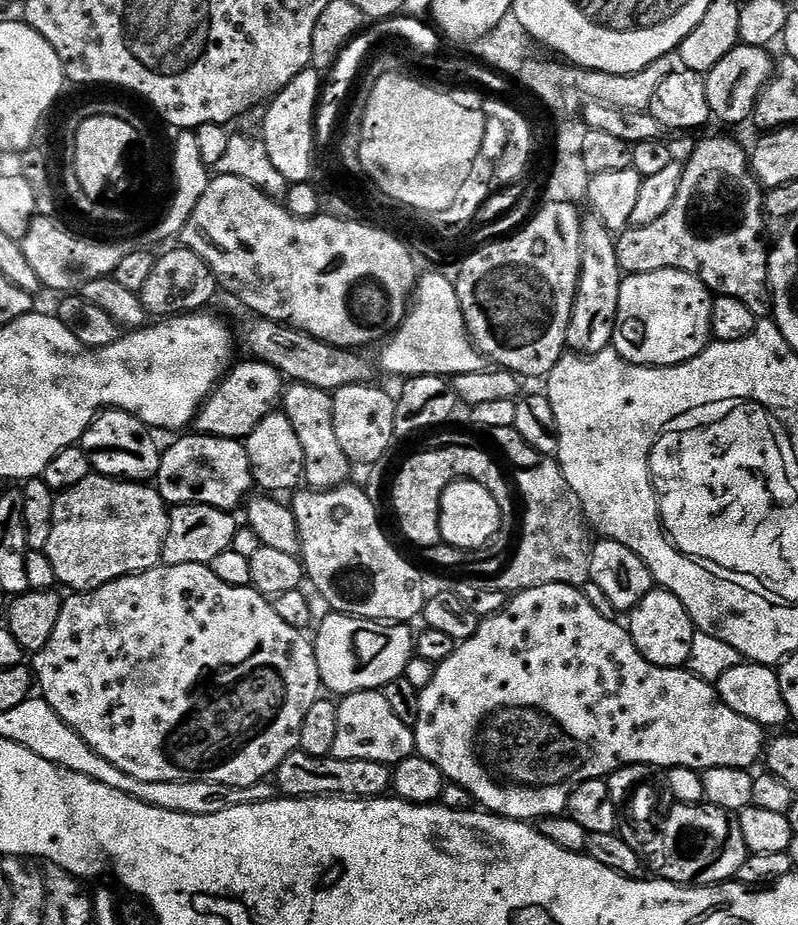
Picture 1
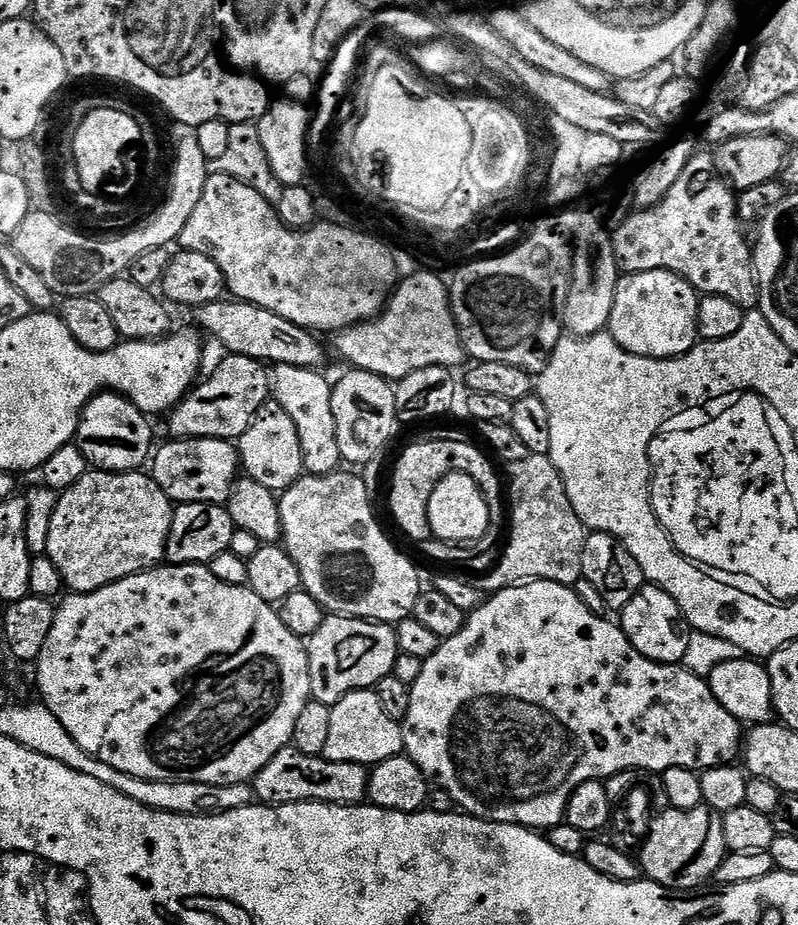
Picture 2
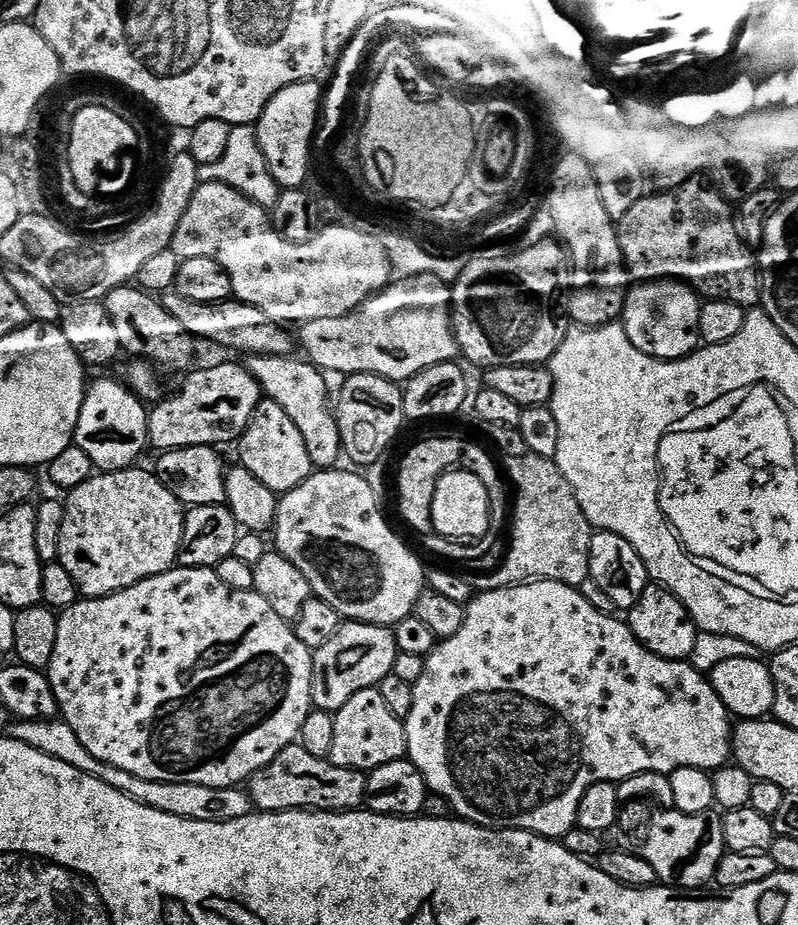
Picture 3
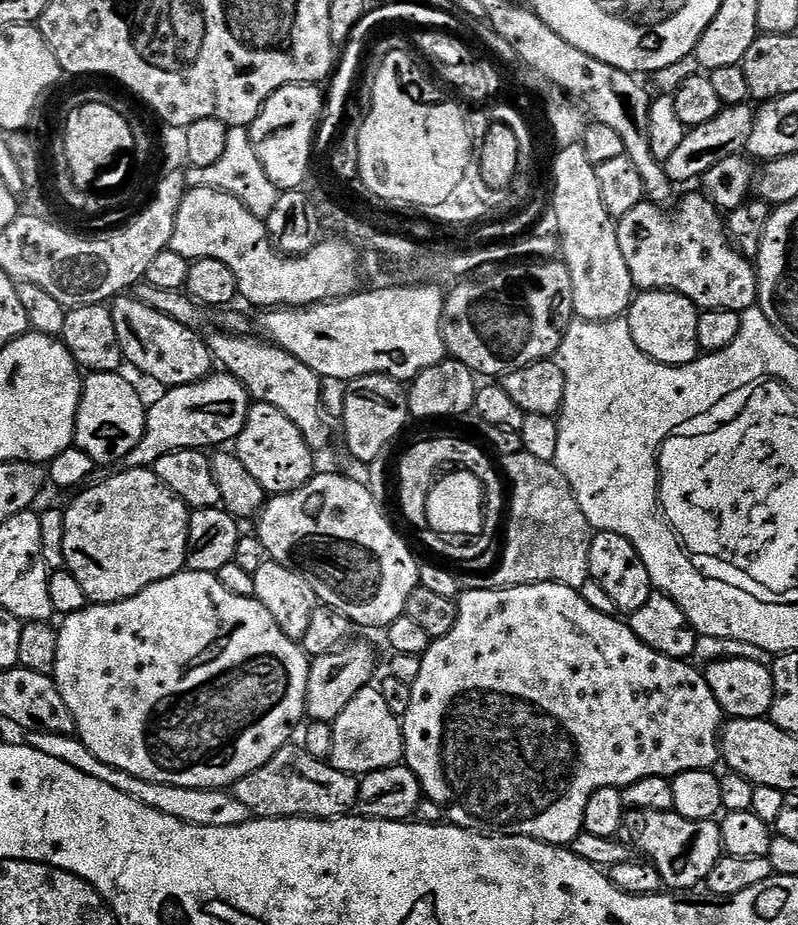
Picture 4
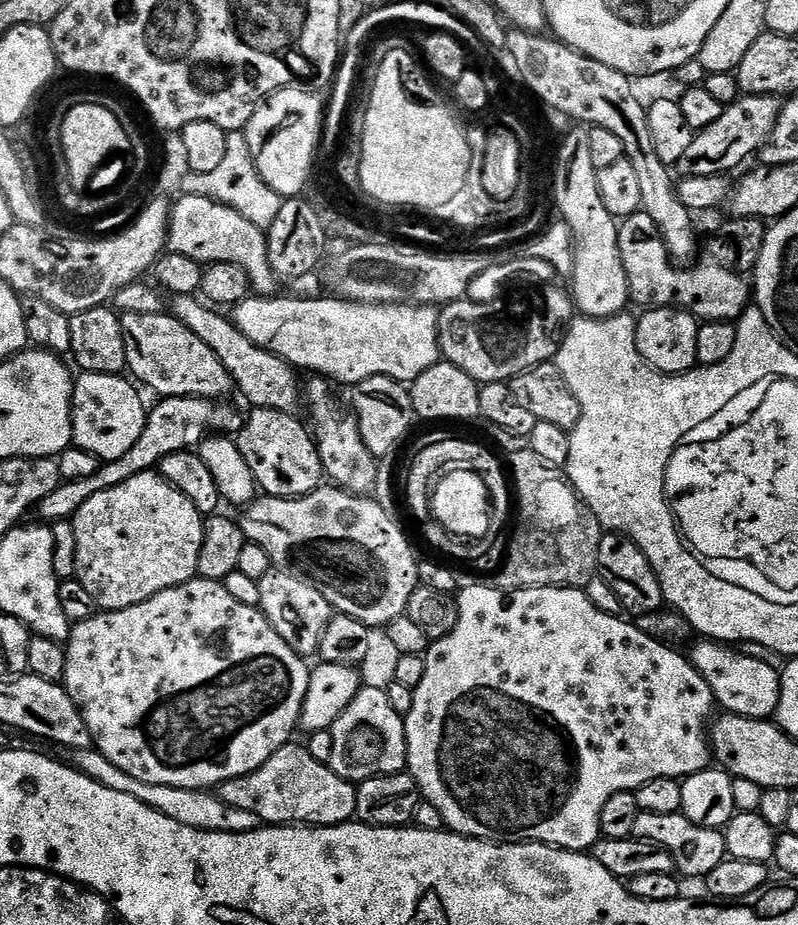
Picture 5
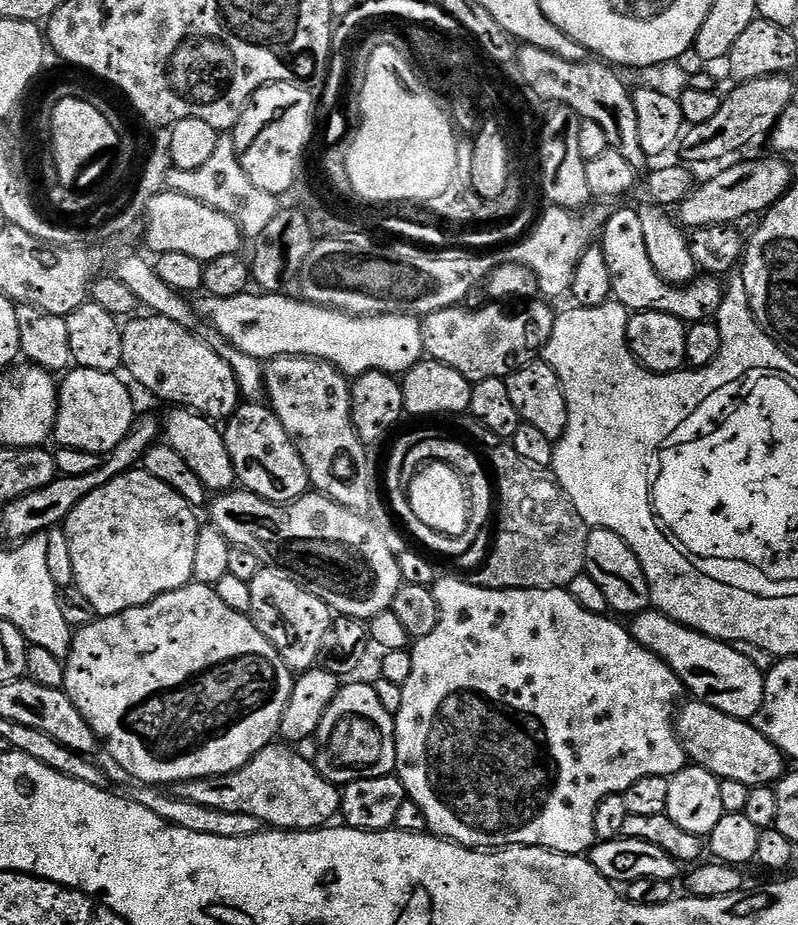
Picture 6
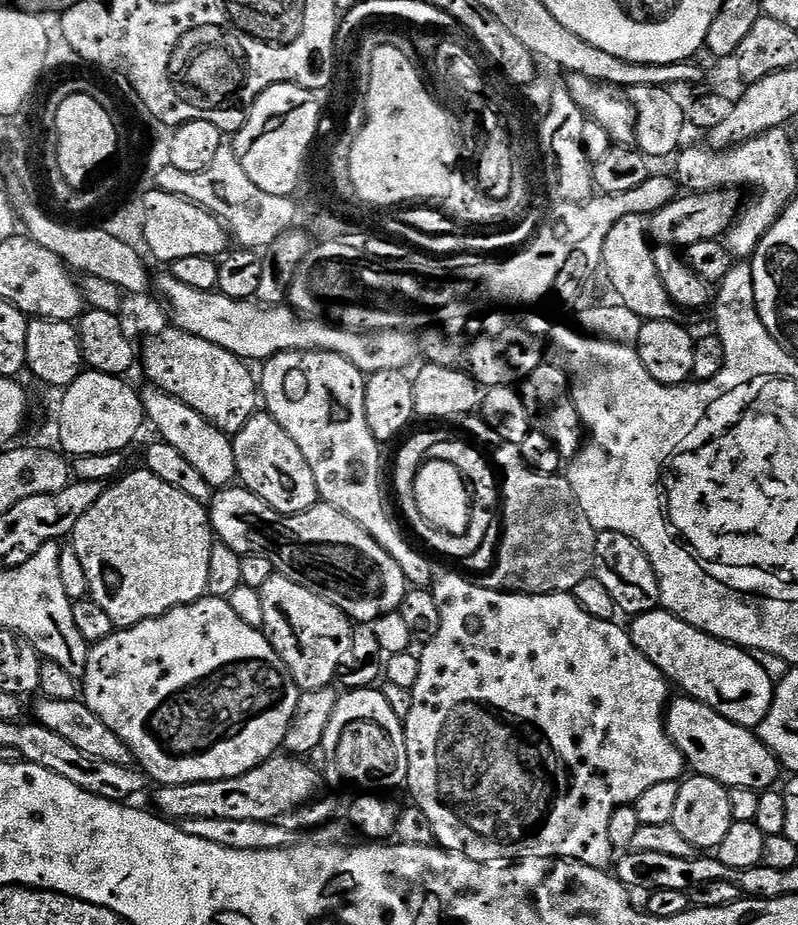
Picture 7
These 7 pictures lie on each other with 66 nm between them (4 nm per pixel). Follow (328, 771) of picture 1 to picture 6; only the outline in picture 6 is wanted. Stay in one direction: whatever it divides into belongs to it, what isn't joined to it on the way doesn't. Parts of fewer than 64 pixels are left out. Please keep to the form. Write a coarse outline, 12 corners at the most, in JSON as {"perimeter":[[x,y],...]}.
{"perimeter":[[284,742],[237,772],[183,780],[178,800],[310,832],[341,789]]}

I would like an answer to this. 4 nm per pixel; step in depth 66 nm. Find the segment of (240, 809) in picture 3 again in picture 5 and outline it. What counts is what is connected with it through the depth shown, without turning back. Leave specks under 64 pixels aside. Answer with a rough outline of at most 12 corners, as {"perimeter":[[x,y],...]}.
{"perimeter":[[92,748],[71,753],[77,772],[207,832],[252,832],[262,822],[199,788],[130,778]]}

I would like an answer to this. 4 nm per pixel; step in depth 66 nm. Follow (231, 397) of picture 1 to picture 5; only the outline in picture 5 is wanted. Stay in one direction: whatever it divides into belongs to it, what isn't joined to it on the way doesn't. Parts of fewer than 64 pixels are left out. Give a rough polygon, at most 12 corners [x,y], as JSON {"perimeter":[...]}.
{"perimeter":[[165,396],[142,438],[90,478],[63,481],[34,509],[67,521],[110,486],[242,420],[223,399]]}

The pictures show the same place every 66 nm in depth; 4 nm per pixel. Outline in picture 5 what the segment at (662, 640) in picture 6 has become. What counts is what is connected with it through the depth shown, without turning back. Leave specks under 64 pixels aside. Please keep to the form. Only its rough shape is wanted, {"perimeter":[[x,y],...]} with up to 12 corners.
{"perimeter":[[707,638],[690,663],[725,713],[768,720],[775,667]]}

